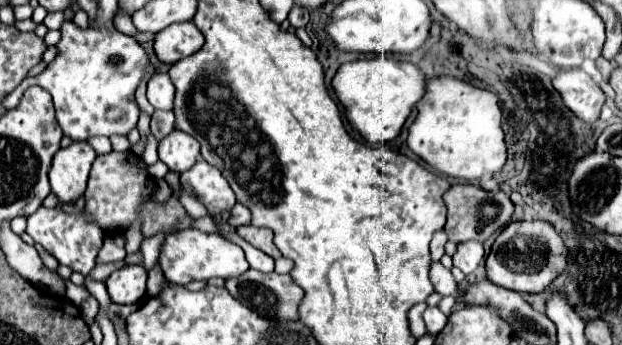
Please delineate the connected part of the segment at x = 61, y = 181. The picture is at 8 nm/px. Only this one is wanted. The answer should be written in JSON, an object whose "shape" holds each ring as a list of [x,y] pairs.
{"shape":[[[87,141],[71,143],[65,149],[59,149],[53,157],[49,171],[51,191],[59,197],[59,203],[69,203],[79,199],[85,193],[91,165],[97,153]]]}

